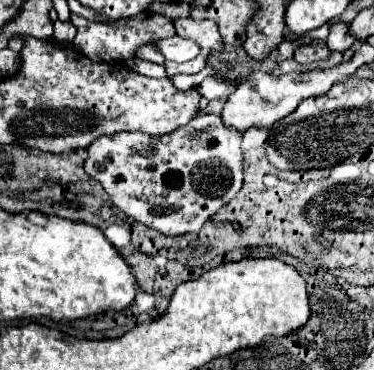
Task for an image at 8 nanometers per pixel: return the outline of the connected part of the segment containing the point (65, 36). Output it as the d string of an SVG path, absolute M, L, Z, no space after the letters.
M55 21L53 23L53 37L57 41L73 41L75 39L75 27L69 23L69 21Z

